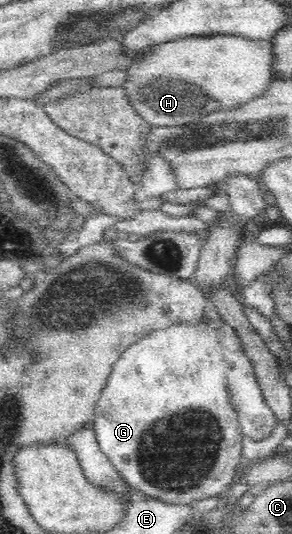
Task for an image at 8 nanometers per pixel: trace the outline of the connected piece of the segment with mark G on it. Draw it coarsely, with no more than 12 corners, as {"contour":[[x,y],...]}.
{"contour":[[217,330],[131,346],[100,449],[165,504],[221,497],[244,434]]}

